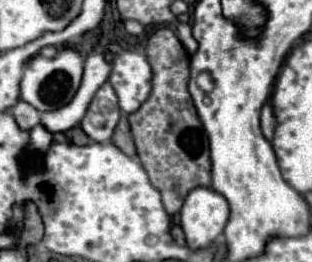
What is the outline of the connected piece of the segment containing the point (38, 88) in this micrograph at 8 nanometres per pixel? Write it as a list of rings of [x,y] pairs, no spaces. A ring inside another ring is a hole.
[[[63,49],[53,59],[35,55],[25,65],[25,73],[21,79],[21,101],[33,105],[39,113],[59,109],[59,107],[67,105],[67,101],[71,101],[71,97],[75,97],[75,93],[81,85],[81,77],[83,77],[83,59],[73,49]]]

